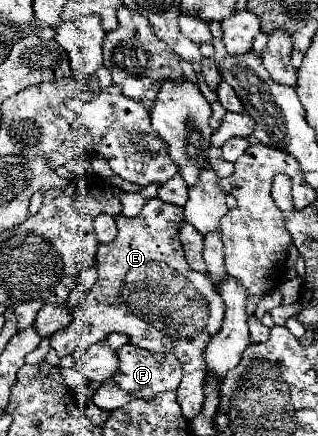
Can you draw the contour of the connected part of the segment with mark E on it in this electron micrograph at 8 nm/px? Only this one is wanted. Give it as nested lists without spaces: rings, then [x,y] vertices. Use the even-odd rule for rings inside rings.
[[[151,198],[135,218],[127,218],[121,214],[115,218],[117,238],[109,244],[99,244],[97,250],[97,282],[87,290],[81,304],[73,310],[71,324],[51,336],[45,362],[59,366],[63,356],[87,350],[91,344],[101,342],[111,332],[125,332],[131,338],[131,344],[139,348],[145,348],[149,352],[171,352],[177,356],[183,368],[183,380],[177,388],[177,402],[183,410],[183,416],[191,420],[203,408],[203,384],[207,376],[203,350],[213,334],[217,334],[217,330],[221,328],[225,304],[211,278],[189,268],[177,232],[181,220],[183,210],[179,206],[161,202],[159,198]]]

